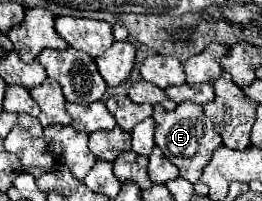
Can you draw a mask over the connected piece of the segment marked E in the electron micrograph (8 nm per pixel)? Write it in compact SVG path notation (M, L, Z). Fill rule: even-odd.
M184 101L174 111L166 111L162 105L154 105L154 121L156 121L156 135L154 141L162 149L162 153L176 163L180 169L180 177L188 179L190 183L198 181L204 165L212 159L212 153L222 145L222 139L210 119L206 117L202 105Z

